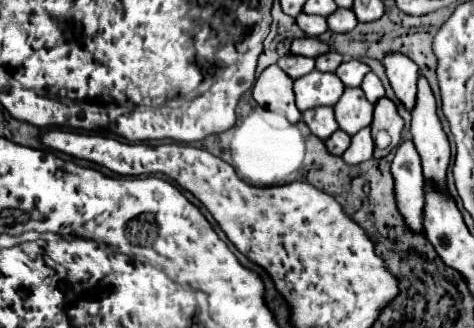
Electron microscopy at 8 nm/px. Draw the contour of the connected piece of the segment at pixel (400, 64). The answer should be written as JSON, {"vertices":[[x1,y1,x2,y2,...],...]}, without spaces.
{"vertices":[[388,53,384,57,384,67,388,81,396,93,396,97,402,101,402,105,412,111,416,105,416,83,418,83,418,67,402,53]]}

